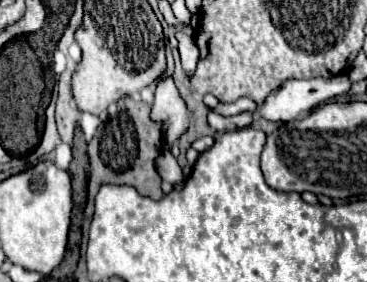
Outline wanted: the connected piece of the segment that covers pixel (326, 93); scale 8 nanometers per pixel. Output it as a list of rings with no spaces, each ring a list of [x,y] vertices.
[[[337,75],[337,77],[329,77],[329,79],[315,77],[315,79],[303,79],[303,81],[291,79],[291,81],[285,81],[279,89],[275,89],[275,91],[269,93],[269,97],[265,99],[265,103],[257,109],[257,115],[263,117],[263,119],[267,119],[267,121],[293,121],[293,119],[301,119],[313,107],[323,105],[323,103],[327,103],[333,97],[347,95],[349,89],[351,89],[349,75]]]

